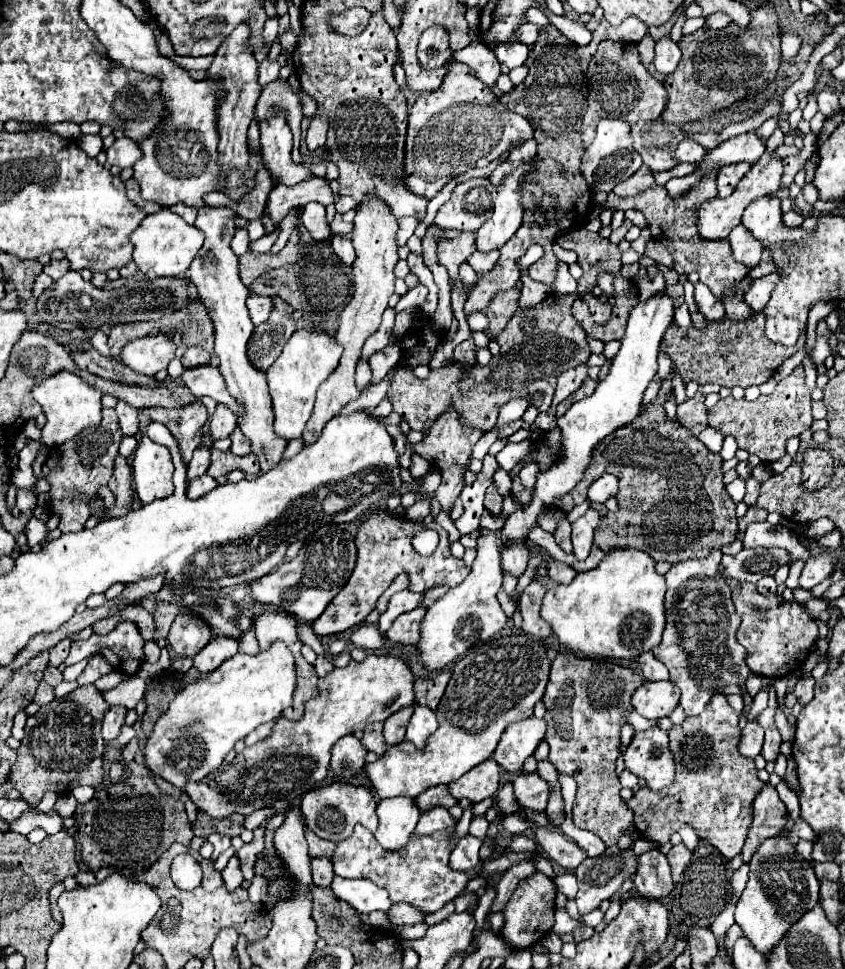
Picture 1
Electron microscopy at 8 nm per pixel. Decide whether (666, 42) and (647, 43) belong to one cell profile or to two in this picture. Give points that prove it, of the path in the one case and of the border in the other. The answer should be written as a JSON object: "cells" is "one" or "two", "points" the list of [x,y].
{"cells":"two","points":[[655,43],[654,66],[656,67],[656,70],[658,70],[658,72],[666,75]]}

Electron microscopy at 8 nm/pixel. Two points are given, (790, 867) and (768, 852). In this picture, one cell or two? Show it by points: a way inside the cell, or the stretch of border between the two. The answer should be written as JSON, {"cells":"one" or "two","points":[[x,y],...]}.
{"cells":"one","points":[[778,859]]}

